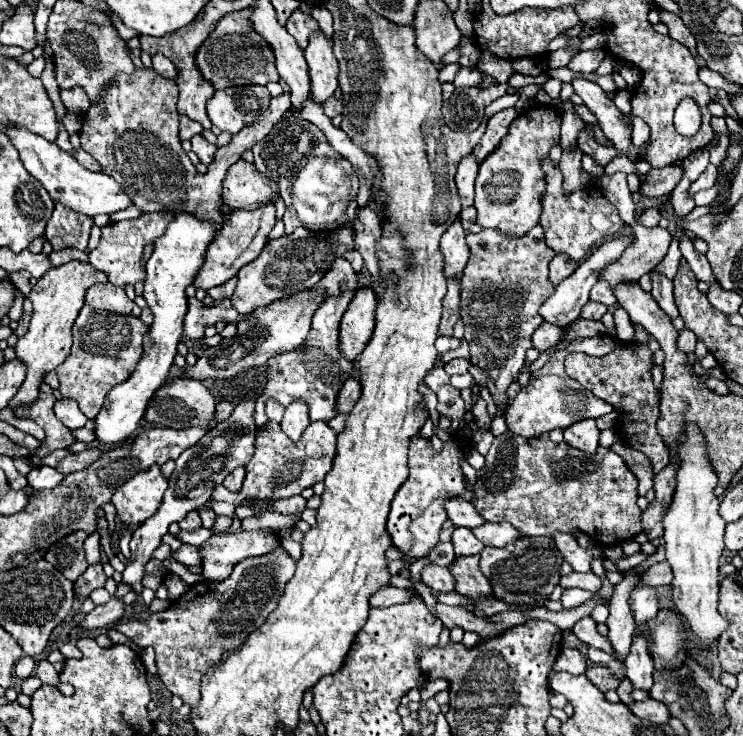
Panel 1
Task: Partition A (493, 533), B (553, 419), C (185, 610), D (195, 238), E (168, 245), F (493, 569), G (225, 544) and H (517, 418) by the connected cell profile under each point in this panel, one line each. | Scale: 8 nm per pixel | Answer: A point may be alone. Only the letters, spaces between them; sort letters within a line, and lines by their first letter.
A
B H
C
D E
F
G

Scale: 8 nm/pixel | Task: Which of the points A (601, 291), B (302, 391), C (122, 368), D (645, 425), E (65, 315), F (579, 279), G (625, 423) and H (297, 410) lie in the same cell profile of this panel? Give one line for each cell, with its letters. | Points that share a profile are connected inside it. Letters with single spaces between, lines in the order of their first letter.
A
B
C
D G
E
F
H

